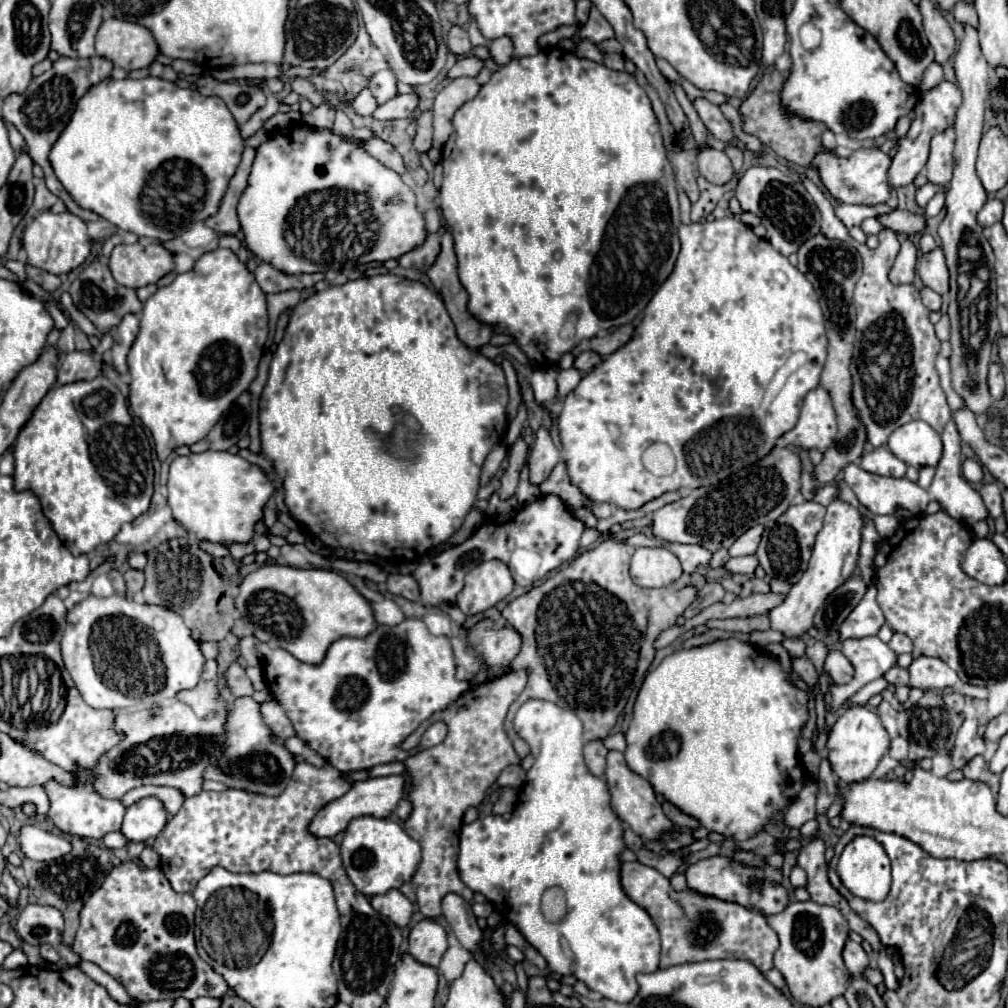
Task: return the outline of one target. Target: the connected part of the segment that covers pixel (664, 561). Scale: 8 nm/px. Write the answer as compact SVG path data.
M663 546L637 548L631 558L629 576L641 588L663 588L681 576L679 558Z

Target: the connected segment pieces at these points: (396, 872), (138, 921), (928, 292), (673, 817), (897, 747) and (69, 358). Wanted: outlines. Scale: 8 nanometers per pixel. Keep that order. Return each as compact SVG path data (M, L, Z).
M361 816L351 820L351 824L345 830L341 842L341 858L353 886L361 894L371 898L401 888L401 884L413 878L415 870L421 864L421 846L411 836L407 836L397 822L389 818L379 820L373 816Z
M123 862L107 874L107 880L91 894L91 898L83 906L81 926L71 948L79 958L95 962L101 970L119 980L129 996L139 1002L175 1000L179 996L189 1000L195 1000L199 996L223 998L229 992L229 984L197 954L193 936L193 914L193 896L175 892L159 868L149 870L141 868L135 862Z
M923 286L921 288L921 298L923 298L923 304L929 308L929 310L939 310L941 308L941 296L937 292L933 292L931 288Z
M663 802L663 812L665 812L665 816L667 816L675 826L679 826L679 828L691 828L691 830L695 830L695 828L699 826L699 822L697 822L695 818L683 814L679 808L675 808L675 806L669 804L669 802Z
M897 736L895 742L891 742L889 756L895 758L897 762L905 762L907 760L907 740L903 740L901 736Z
M69 352L63 356L59 368L57 368L57 384L69 384L77 380L93 380L99 376L99 366L87 352Z

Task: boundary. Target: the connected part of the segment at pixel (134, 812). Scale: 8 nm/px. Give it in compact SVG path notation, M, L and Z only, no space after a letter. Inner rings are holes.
M141 798L127 808L121 832L133 842L155 838L167 824L167 810L159 798Z

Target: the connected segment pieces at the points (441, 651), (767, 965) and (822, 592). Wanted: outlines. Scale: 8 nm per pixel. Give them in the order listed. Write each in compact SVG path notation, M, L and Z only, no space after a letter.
M409 618L396 626L377 626L377 630L365 638L339 638L329 646L325 660L317 666L305 664L287 650L271 648L263 642L257 644L257 650L263 656L267 686L293 722L297 736L341 772L369 770L379 764L407 760L415 752L405 752L399 744L433 712L445 710L469 690L469 682L455 678L457 664L451 640L447 636L429 634L423 620L417 618Z
M625 862L621 868L621 884L627 896L637 902L641 908L649 912L653 918L659 934L661 934L661 966L669 968L675 964L687 964L687 962L701 962L701 960L719 960L719 958L745 958L751 960L761 972L769 972L773 968L773 954L779 948L779 940L775 930L767 924L765 916L761 912L753 912L753 926L751 926L751 910L743 908L735 902L725 902L715 896L705 896L699 892L693 892L689 888L677 892L673 890L669 878L665 878L659 870L645 866L641 862Z
M833 500L827 506L827 514L823 518L823 528L815 536L811 560L809 560L805 574L801 576L799 582L795 582L789 588L785 600L769 612L773 630L781 630L785 636L801 636L805 630L811 628L813 616L819 610L819 606L825 602L825 598L835 588L839 588L845 580L851 578L851 574L859 562L861 530L863 530L863 516L855 506L851 506L843 500Z

